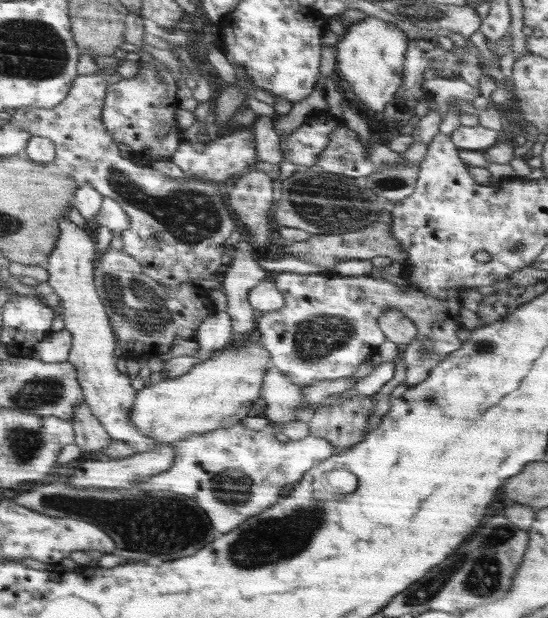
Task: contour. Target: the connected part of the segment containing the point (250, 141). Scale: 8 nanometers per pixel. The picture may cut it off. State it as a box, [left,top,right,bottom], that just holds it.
[172,124,260,186]

